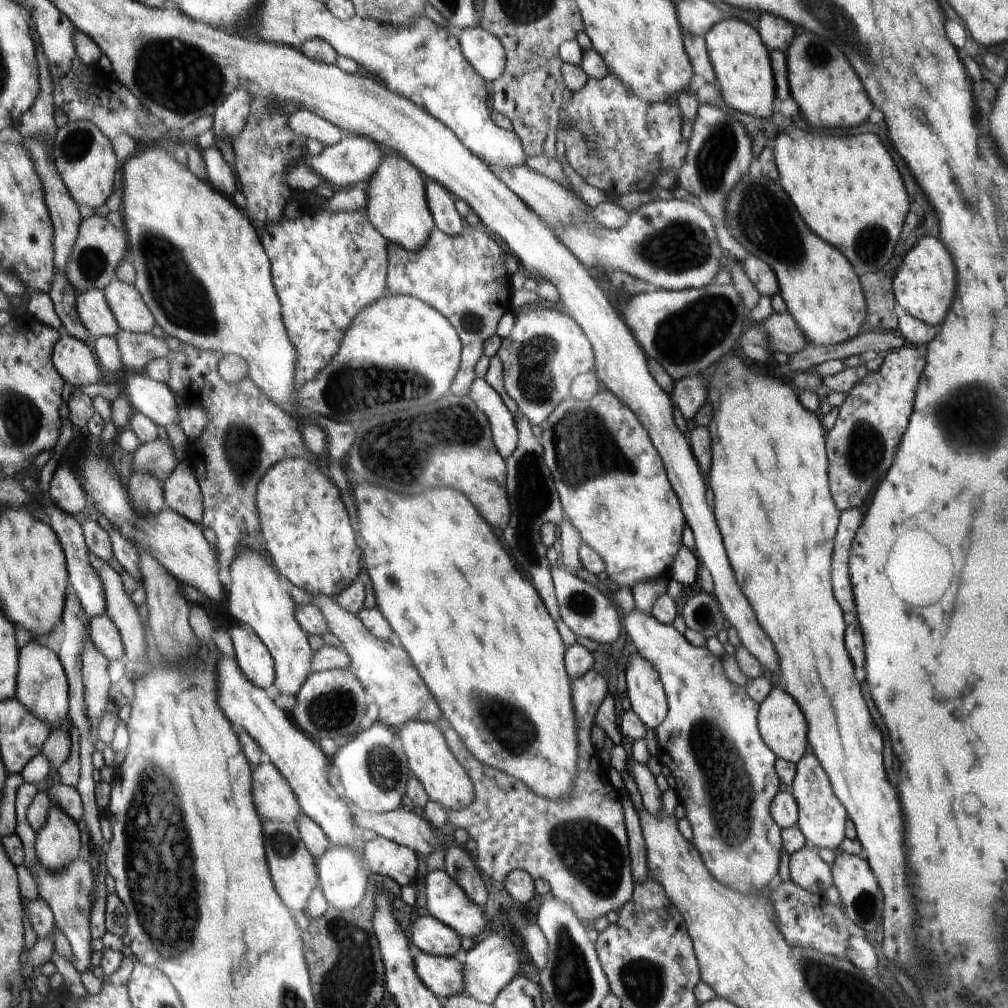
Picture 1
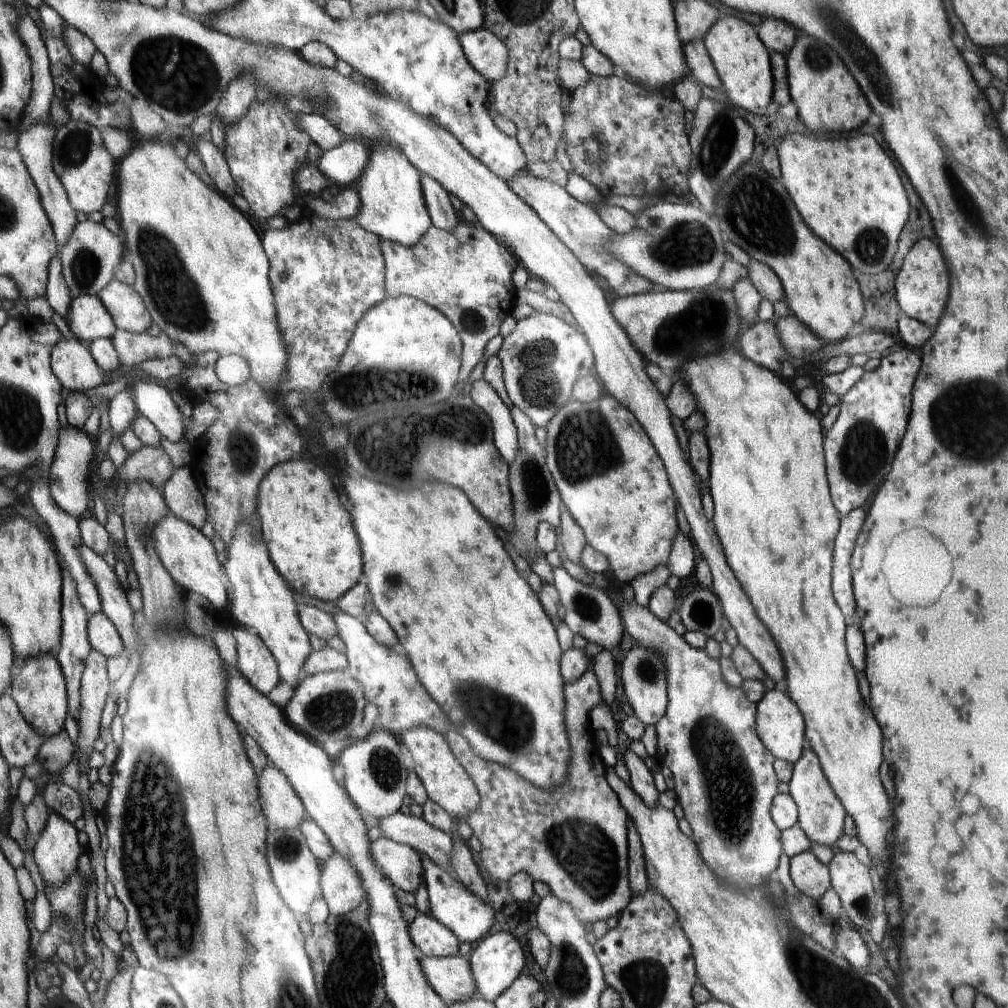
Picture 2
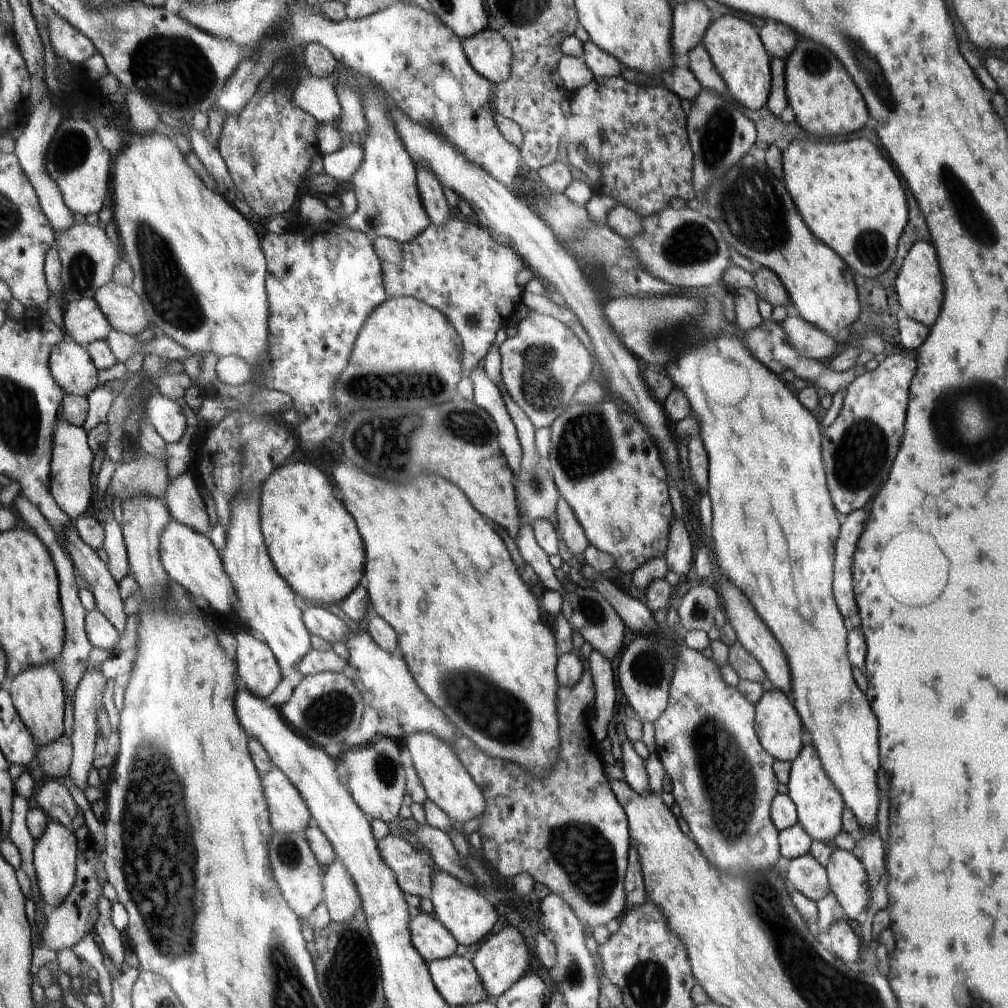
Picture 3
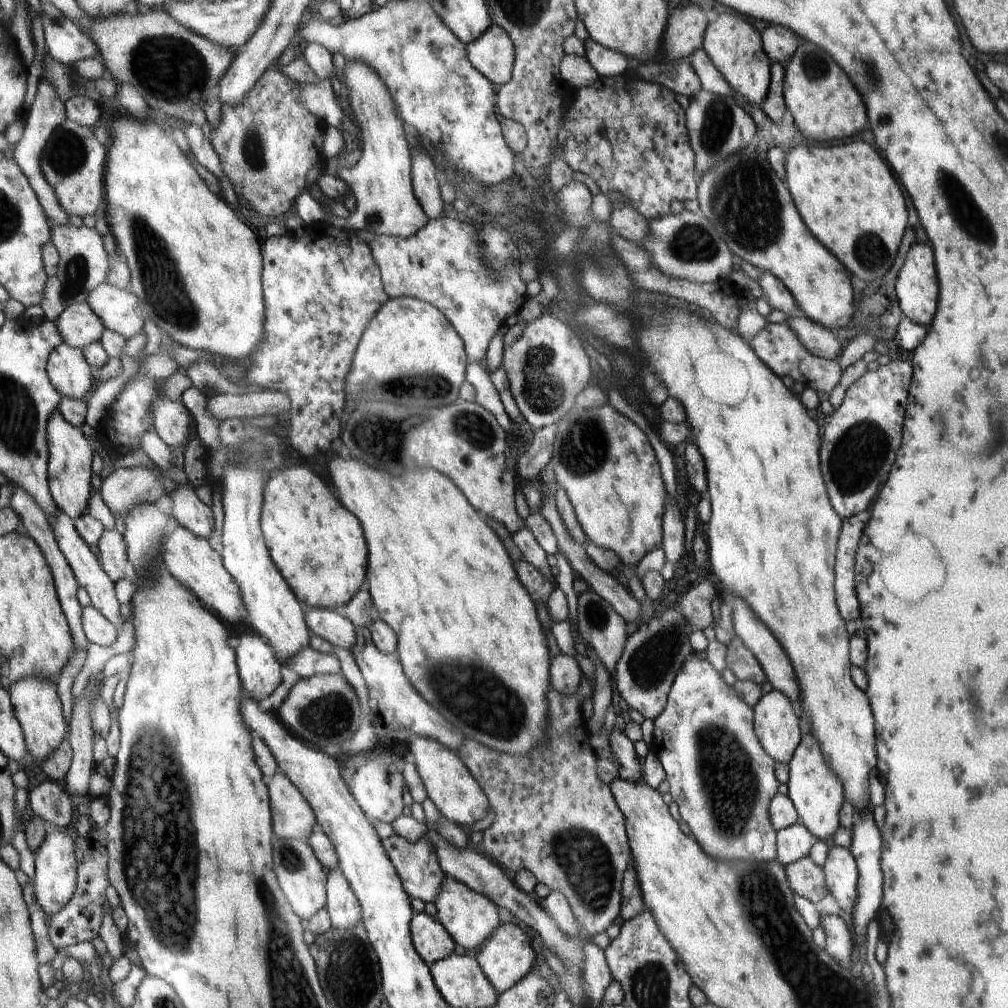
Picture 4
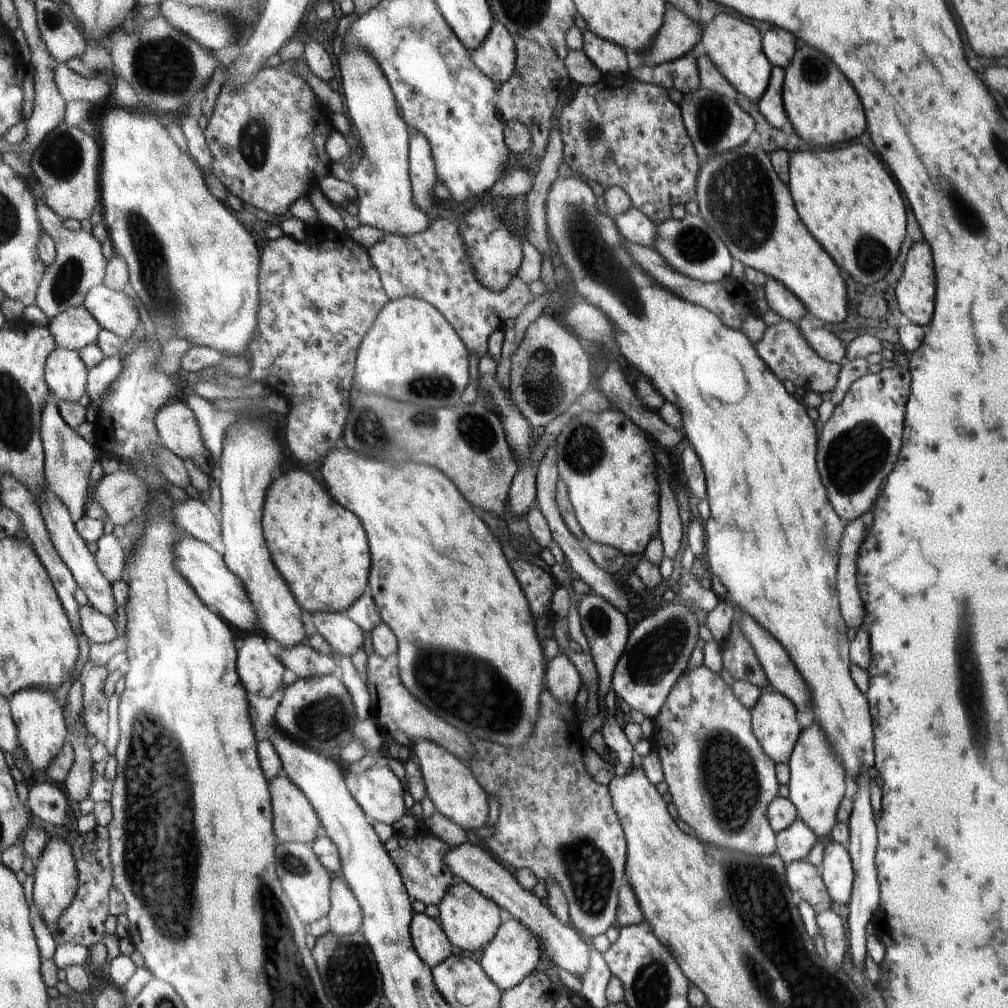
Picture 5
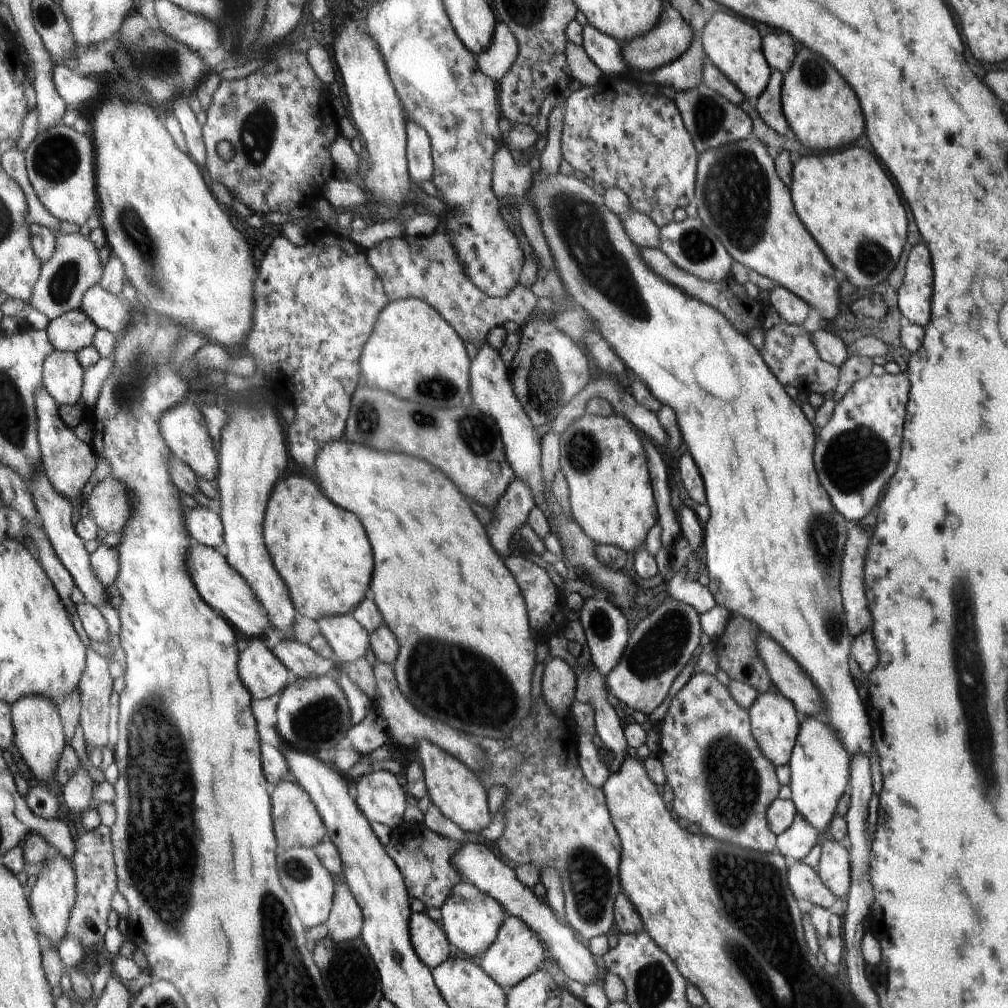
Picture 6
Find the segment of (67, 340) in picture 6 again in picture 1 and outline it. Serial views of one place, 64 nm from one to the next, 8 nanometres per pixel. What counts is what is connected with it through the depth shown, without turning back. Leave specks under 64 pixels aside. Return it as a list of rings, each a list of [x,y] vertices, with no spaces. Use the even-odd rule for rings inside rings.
[[[89,290],[79,293],[78,312],[94,338],[119,336],[123,328],[104,290]]]

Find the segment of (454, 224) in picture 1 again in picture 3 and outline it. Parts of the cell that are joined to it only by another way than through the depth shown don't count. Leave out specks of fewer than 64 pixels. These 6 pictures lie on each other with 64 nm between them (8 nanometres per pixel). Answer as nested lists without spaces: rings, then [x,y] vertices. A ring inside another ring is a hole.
[[[418,166],[417,185],[426,214],[430,215],[436,226],[445,225],[450,220],[450,206],[446,202],[446,196],[437,175],[432,170]]]

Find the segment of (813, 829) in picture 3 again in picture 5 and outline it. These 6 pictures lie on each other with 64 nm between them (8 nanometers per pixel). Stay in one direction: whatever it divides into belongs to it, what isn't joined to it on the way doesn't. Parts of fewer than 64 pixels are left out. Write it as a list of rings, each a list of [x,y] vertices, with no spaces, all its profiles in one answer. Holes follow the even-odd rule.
[[[816,720],[806,728],[794,745],[792,760],[788,762],[790,773],[789,799],[797,808],[800,820],[821,839],[830,834],[837,824],[837,812],[845,795],[846,766],[841,755],[833,748],[829,738]]]

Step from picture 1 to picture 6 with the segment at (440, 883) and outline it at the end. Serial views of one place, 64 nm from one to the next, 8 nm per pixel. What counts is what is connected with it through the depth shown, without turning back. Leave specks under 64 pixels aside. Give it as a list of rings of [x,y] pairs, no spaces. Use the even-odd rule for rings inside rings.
[[[462,880],[452,889],[452,894],[446,904],[441,908],[442,926],[449,935],[450,944],[456,950],[464,952],[471,957],[480,956],[488,952],[493,942],[497,940],[496,932],[504,920],[501,903],[492,898],[485,891],[478,890],[472,882]]]

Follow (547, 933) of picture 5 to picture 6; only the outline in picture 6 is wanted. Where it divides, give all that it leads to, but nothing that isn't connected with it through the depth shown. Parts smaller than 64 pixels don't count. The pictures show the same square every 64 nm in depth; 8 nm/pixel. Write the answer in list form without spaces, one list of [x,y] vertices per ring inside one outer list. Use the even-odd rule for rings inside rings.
[[[465,840],[461,852],[457,854],[456,859],[452,859],[452,863],[457,866],[457,870],[465,880],[472,882],[478,890],[485,891],[486,894],[497,899],[508,914],[522,919],[522,922],[532,927],[541,936],[542,942],[546,942],[550,954],[566,977],[578,980],[583,986],[602,980],[601,966],[596,962],[596,957],[590,949],[576,938],[576,934],[566,922],[559,920],[553,910],[533,893],[533,889],[524,886],[518,880],[515,870],[507,866],[503,859],[497,858],[490,848]]]

